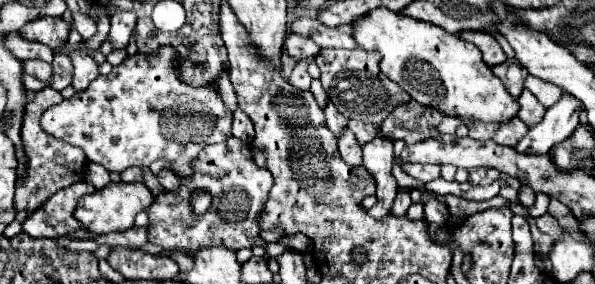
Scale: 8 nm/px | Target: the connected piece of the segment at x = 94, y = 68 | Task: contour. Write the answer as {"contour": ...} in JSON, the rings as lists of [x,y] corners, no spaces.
{"contour":[[[75,48],[69,52],[75,72],[73,72],[73,88],[85,90],[91,80],[99,76],[99,64],[93,60],[93,56],[85,48]]]}

